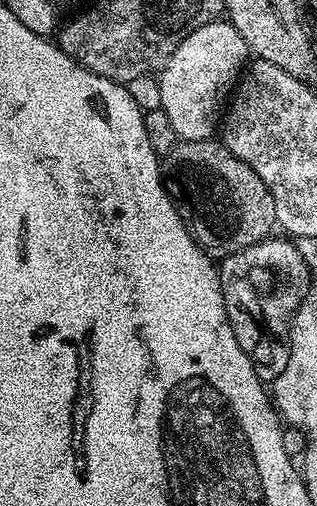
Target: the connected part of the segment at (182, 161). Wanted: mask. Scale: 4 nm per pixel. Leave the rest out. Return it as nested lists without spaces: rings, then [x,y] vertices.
[[[215,138],[177,142],[176,148],[163,156],[162,175],[164,188],[168,190],[182,221],[188,226],[188,232],[209,257],[233,255],[250,245],[261,243],[277,230],[274,197],[270,197],[270,189],[266,189],[262,177],[258,177],[258,173],[254,173],[246,161],[234,157],[234,153],[230,153],[230,149]]]

